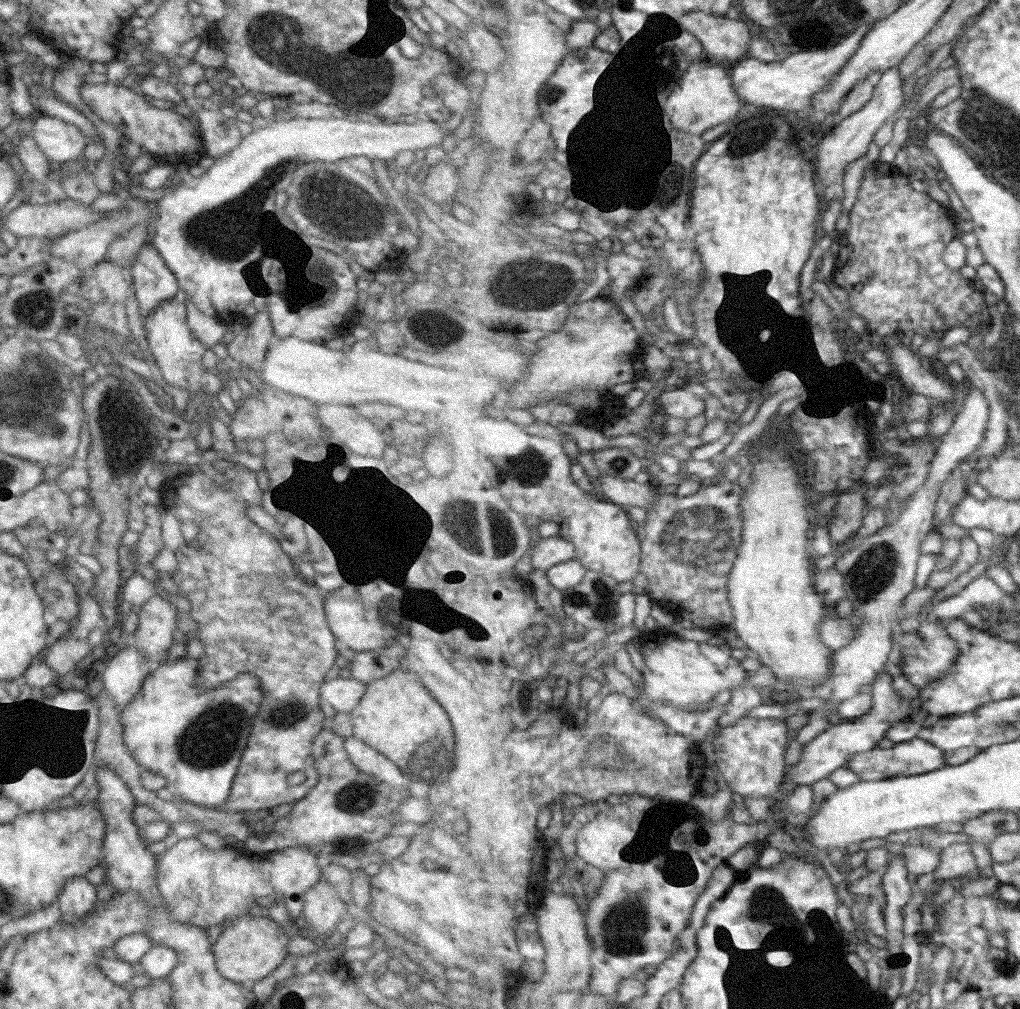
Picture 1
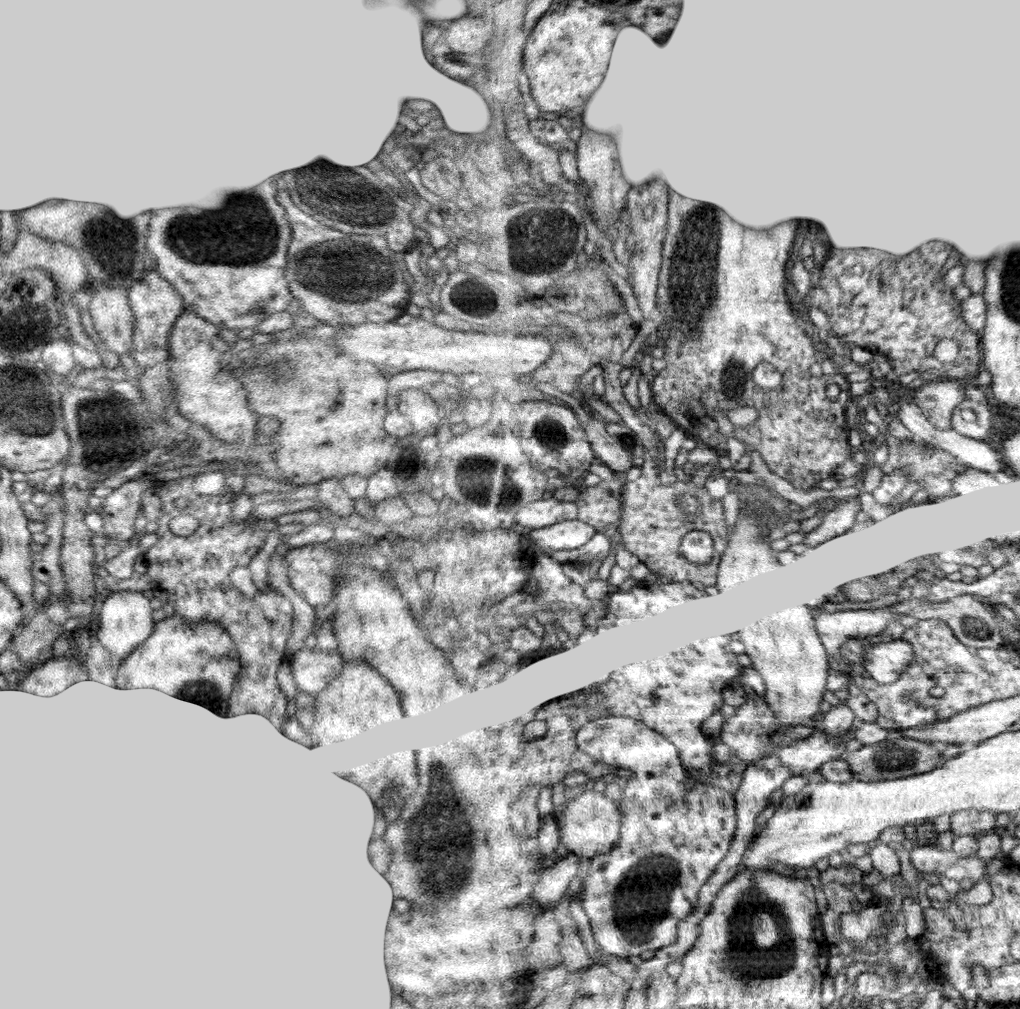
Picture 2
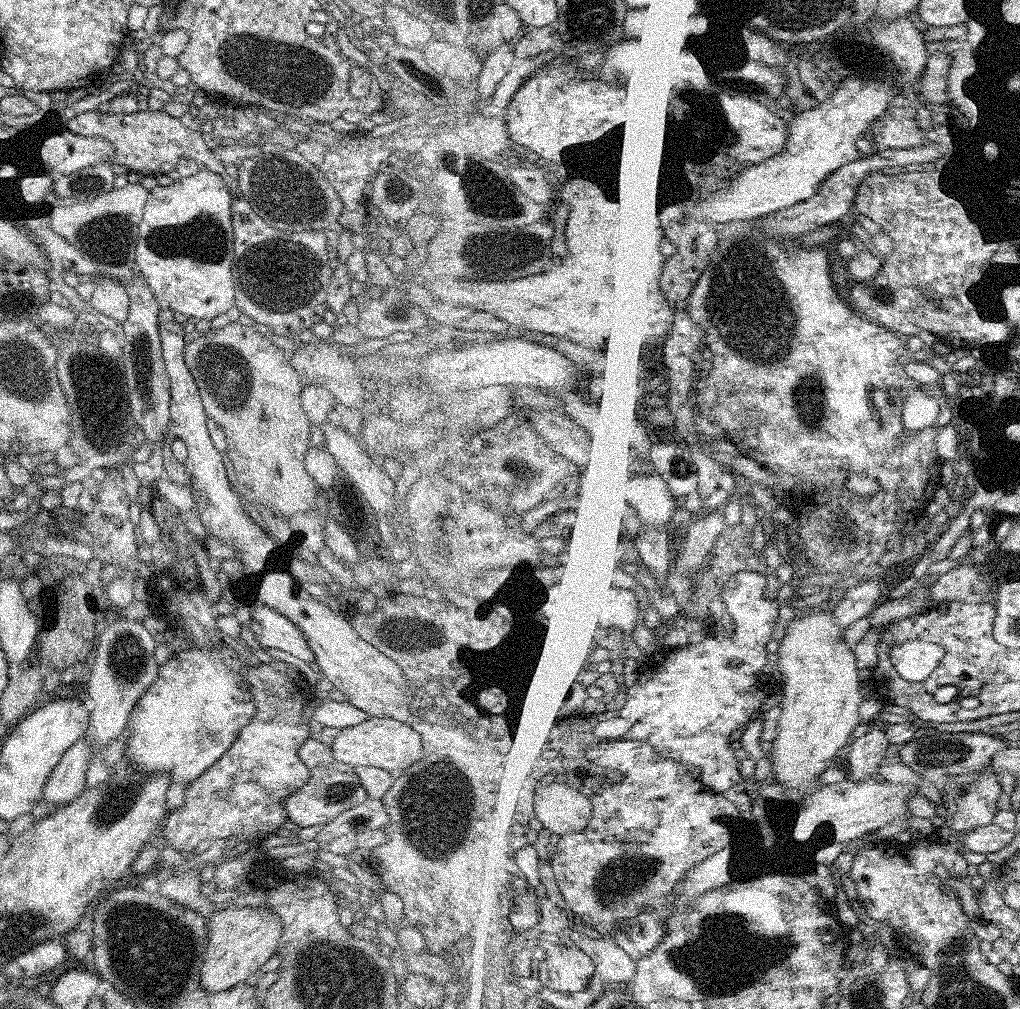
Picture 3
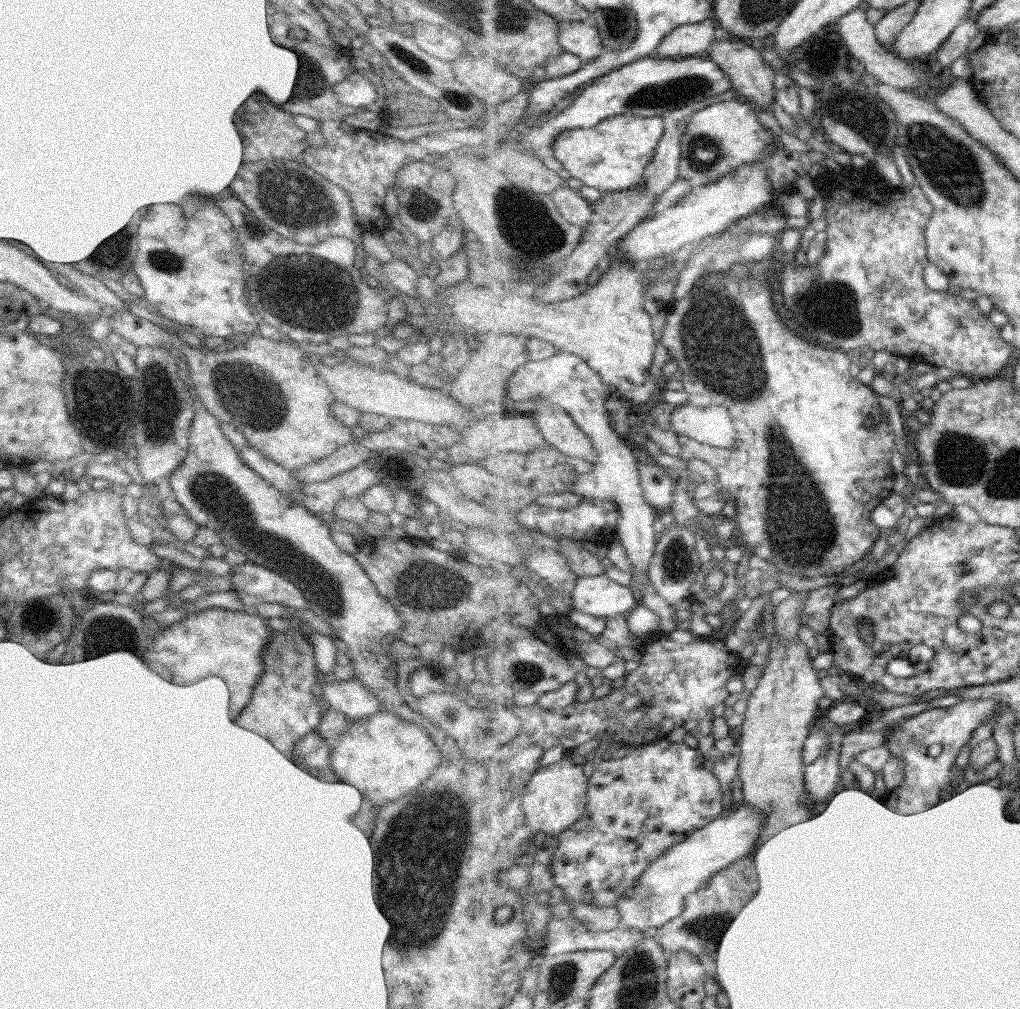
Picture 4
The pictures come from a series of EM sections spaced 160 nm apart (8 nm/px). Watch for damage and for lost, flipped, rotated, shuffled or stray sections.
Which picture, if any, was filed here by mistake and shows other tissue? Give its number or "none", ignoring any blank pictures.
none

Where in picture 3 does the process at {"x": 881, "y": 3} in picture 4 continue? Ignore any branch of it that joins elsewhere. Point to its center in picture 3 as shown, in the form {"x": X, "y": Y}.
{"x": 948, "y": 4}

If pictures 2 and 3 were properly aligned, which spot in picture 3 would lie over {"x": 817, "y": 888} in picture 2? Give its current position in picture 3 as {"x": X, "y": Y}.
{"x": 843, "y": 869}

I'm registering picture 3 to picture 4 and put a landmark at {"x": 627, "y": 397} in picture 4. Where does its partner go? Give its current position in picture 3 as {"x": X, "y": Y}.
{"x": 650, "y": 379}

